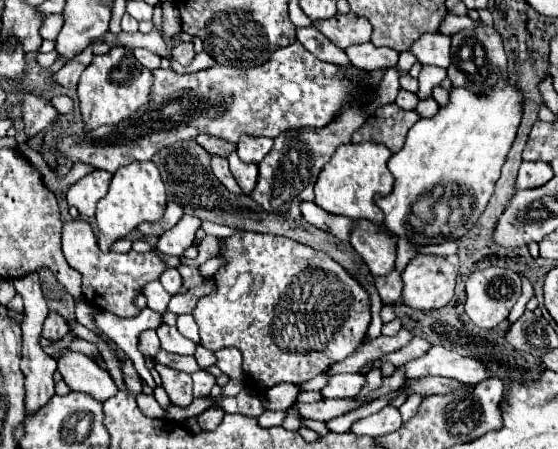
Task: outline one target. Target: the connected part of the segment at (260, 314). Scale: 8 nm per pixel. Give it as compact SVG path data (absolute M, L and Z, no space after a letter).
M242 231L224 239L224 245L222 257L226 257L226 265L214 275L216 291L200 299L192 315L198 323L200 345L208 351L236 347L244 357L244 375L258 391L278 383L302 385L358 349L370 325L370 299L360 283L332 257L270 233Z

